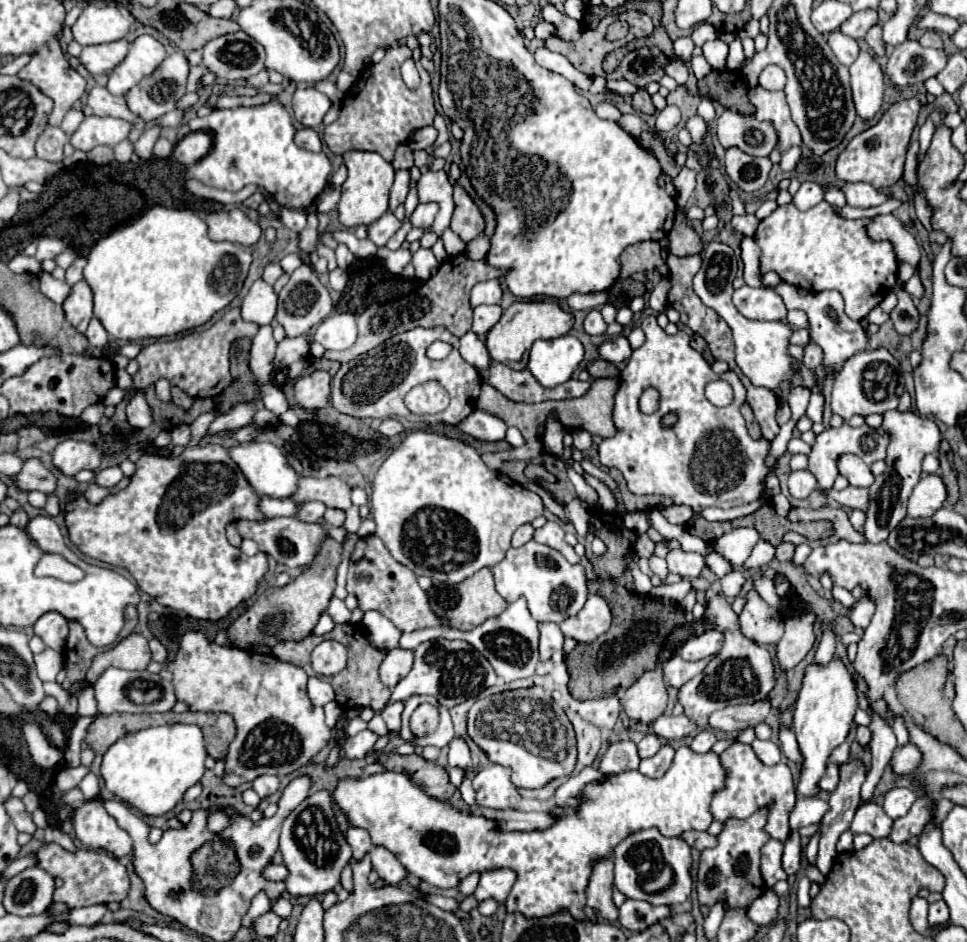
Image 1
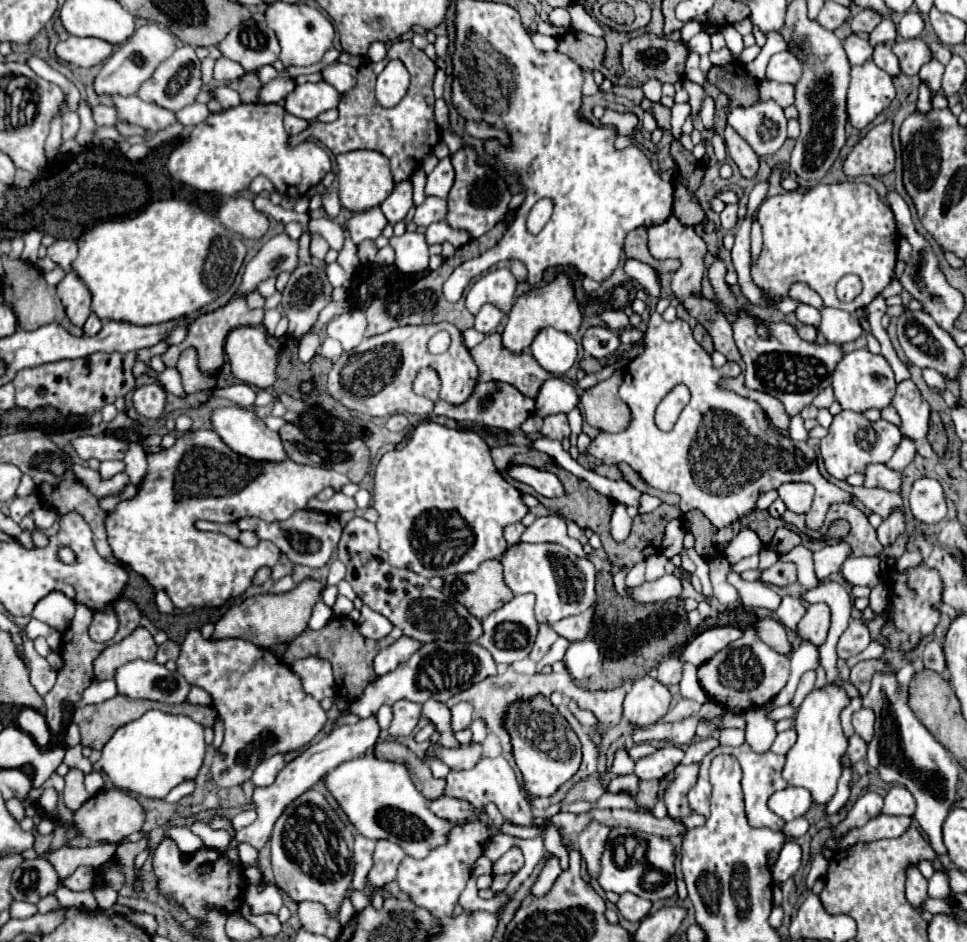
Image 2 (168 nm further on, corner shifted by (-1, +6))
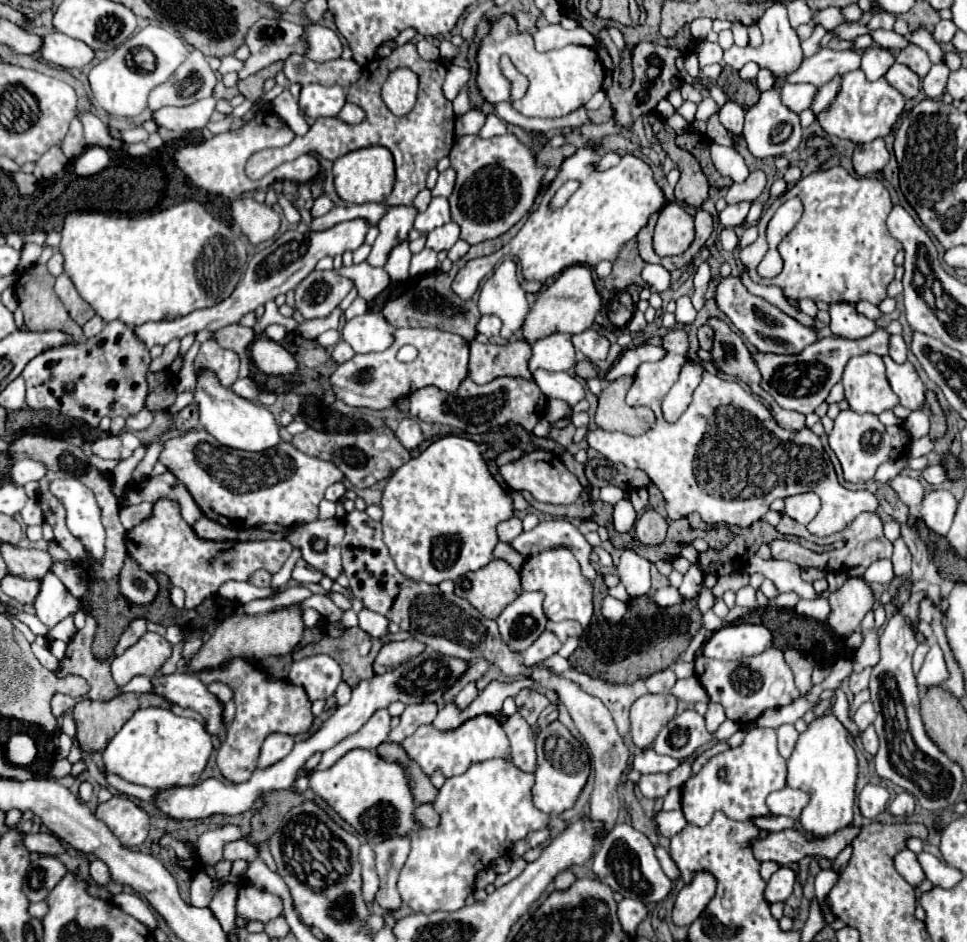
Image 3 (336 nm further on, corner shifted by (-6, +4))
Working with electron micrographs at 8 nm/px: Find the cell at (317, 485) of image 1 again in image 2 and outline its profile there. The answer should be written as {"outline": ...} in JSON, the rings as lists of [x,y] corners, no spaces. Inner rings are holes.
{"outline":[[[212,429],[186,431],[182,437],[176,439],[176,443],[170,449],[148,455],[148,473],[142,481],[142,487],[138,489],[138,495],[134,499],[122,501],[116,507],[116,511],[108,513],[106,517],[108,543],[114,551],[114,557],[122,565],[130,565],[136,573],[144,575],[154,589],[172,591],[168,595],[176,607],[218,607],[228,599],[242,595],[252,585],[252,575],[260,567],[274,567],[280,559],[280,549],[272,541],[260,541],[256,547],[244,547],[242,543],[228,539],[222,533],[194,529],[194,521],[204,519],[236,523],[242,517],[288,519],[296,511],[306,509],[308,501],[316,497],[324,487],[340,491],[340,487],[346,483],[346,475],[340,475],[324,467],[300,465],[292,459],[252,461],[244,455],[234,453]]]}

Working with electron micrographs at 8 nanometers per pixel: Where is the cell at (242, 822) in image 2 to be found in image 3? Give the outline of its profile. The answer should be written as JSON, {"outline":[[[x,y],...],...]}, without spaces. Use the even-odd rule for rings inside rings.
{"outline":[[[223,825],[215,831],[205,831],[197,839],[197,855],[205,865],[217,865],[223,859],[223,847],[229,841],[237,841],[237,837],[243,837],[237,825]]]}

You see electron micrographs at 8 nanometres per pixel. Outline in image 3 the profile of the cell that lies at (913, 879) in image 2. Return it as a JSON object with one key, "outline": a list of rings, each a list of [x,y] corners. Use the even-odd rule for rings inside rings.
{"outline":[[[903,849],[897,857],[895,857],[895,869],[899,871],[899,875],[911,885],[911,887],[919,887],[921,881],[925,879],[925,873],[917,861],[917,855],[909,849]]]}

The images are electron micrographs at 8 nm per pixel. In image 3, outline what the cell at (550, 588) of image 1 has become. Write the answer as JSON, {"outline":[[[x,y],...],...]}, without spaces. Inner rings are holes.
{"outline":[[[565,547],[549,549],[527,557],[521,571],[521,587],[523,591],[541,591],[545,593],[543,611],[551,621],[575,619],[588,627],[593,617],[593,583],[581,573],[581,565],[573,557],[573,553]]]}

